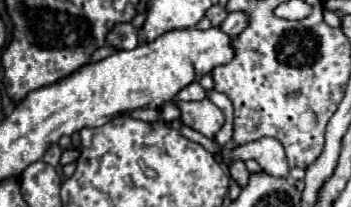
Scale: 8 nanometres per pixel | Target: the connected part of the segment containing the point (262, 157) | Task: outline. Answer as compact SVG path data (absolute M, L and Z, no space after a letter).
M261 138L249 144L241 146L221 146L219 158L225 166L231 166L237 160L247 161L249 159L257 160L263 172L277 176L277 178L289 178L289 166L285 158L285 150L279 140L275 138Z

